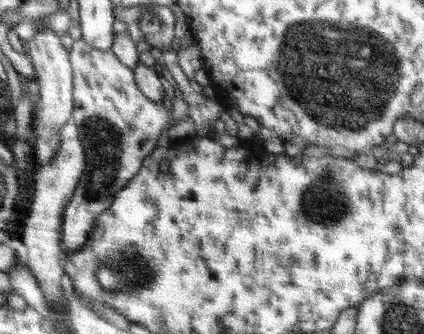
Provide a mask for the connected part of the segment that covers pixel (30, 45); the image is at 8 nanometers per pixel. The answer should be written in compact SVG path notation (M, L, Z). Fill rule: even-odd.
M52 30L38 32L32 40L24 42L26 53L32 61L35 77L40 86L40 98L35 105L31 143L33 149L35 140L44 140L54 146L54 152L60 146L60 130L70 120L74 111L73 102L73 67L69 52L60 42L60 35Z

